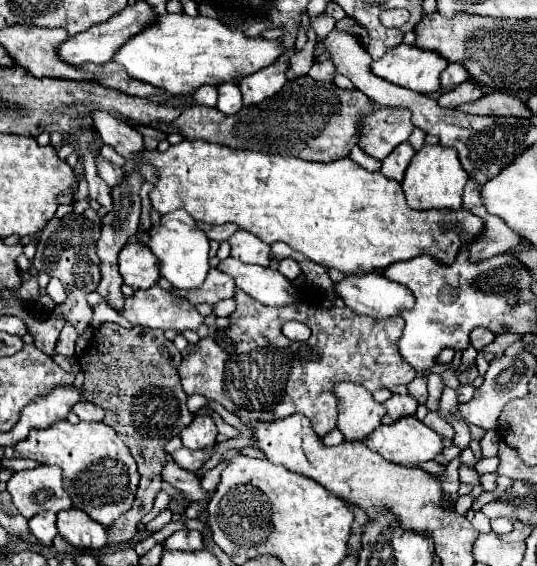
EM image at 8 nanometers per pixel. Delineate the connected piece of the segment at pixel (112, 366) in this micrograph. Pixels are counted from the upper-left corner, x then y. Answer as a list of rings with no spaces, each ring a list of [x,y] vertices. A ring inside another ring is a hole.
[[[108,322],[94,330],[88,348],[78,356],[78,364],[84,370],[82,390],[86,400],[104,408],[104,422],[114,428],[130,448],[142,476],[132,508],[108,528],[110,546],[124,544],[138,532],[140,518],[152,510],[154,498],[160,492],[160,472],[166,464],[164,446],[192,420],[192,412],[186,408],[186,392],[182,390],[178,376],[180,362],[182,354],[166,340],[164,332],[142,326],[126,330],[120,324]]]

